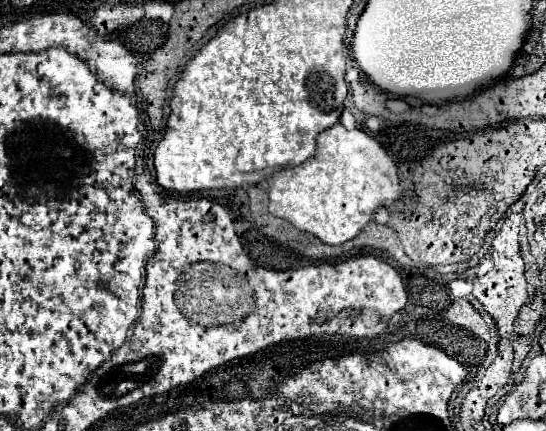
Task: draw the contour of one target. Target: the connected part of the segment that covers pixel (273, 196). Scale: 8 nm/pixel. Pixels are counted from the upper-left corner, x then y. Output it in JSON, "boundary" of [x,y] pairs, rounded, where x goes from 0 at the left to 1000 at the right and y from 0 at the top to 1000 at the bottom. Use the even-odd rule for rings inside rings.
{"boundary":[[[615,285],[612,295],[590,304],[582,313],[579,332],[582,332],[582,346],[571,369],[557,374],[546,387],[516,392],[498,406],[495,443],[491,443],[491,452],[495,452],[491,485],[498,499],[531,513],[542,531],[579,545],[590,564],[626,568],[626,564],[648,555],[667,531],[667,522],[674,522],[681,513],[692,480],[729,466],[736,457],[740,439],[733,434],[725,374],[674,309],[667,309],[659,299],[637,304],[637,299],[630,299],[630,290]]]}

